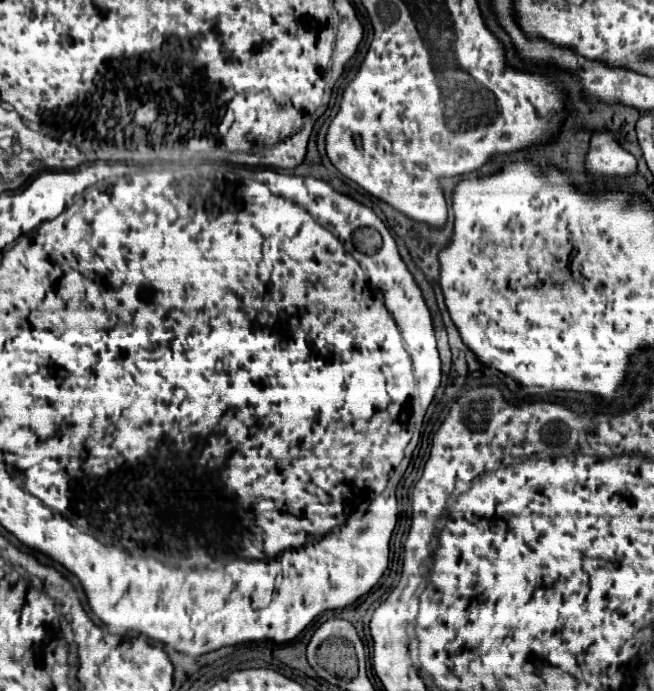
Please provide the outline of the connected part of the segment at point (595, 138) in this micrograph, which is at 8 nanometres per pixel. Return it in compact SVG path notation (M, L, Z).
M594 132L586 156L586 168L596 176L628 176L636 172L636 158L608 132Z

